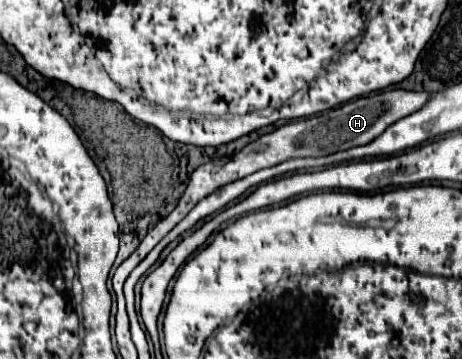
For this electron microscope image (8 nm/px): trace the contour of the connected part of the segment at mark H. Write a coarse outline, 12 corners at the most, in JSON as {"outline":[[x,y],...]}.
{"outline":[[387,88],[289,122],[199,166],[177,208],[115,270],[131,270],[219,186],[287,158],[369,144],[433,94]]}

